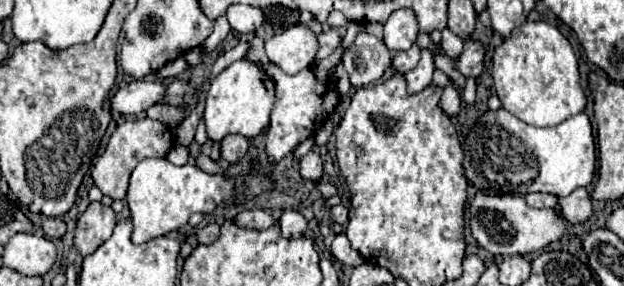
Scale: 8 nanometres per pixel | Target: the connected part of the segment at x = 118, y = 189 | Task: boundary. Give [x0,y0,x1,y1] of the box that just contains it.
[91,117,173,199]

